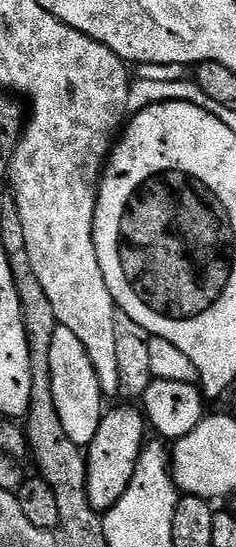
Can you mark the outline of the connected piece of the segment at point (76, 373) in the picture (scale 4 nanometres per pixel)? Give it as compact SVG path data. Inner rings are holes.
M58 326L53 330L53 342L49 346L49 370L53 382L53 402L57 406L58 416L61 417L61 427L74 444L91 444L93 434L97 434L97 426L101 426L105 397L97 382L93 362L89 362L89 354L85 352L85 346L81 346L81 338L77 338L73 330Z

